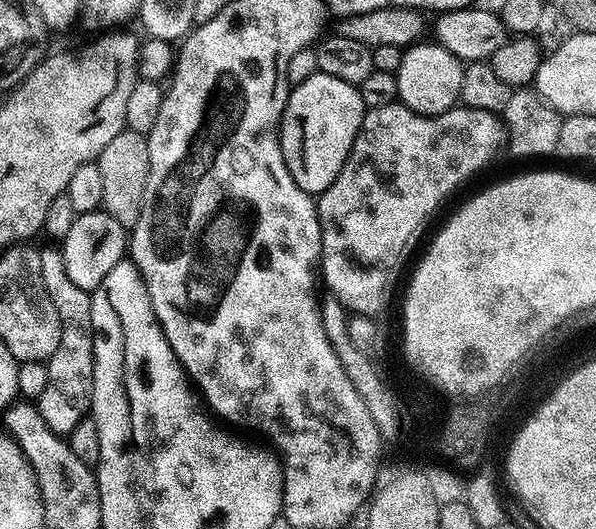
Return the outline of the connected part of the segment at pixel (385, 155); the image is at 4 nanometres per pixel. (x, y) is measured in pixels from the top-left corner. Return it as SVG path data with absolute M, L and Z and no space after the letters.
M400 101L368 108L339 177L315 199L321 226L319 271L325 274L328 292L353 313L376 316L383 310L389 274L396 269L413 234L464 179L474 178L500 147L502 150L505 138L502 120L483 109L458 105L438 115L420 115Z

